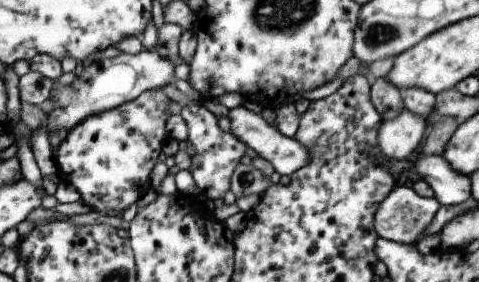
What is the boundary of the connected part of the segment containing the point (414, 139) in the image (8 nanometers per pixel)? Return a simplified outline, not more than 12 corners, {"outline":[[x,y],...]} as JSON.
{"outline":[[402,109],[382,119],[378,147],[408,159],[420,145],[426,118]]}

